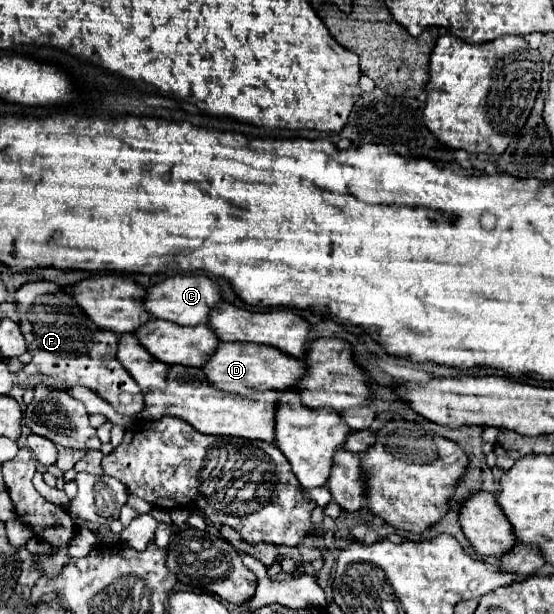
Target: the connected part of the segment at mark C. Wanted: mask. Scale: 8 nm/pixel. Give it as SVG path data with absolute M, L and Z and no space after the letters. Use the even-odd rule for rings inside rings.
M174 274L169 279L147 289L145 307L157 319L167 319L179 325L207 325L207 315L215 303L221 303L221 287L203 274Z

